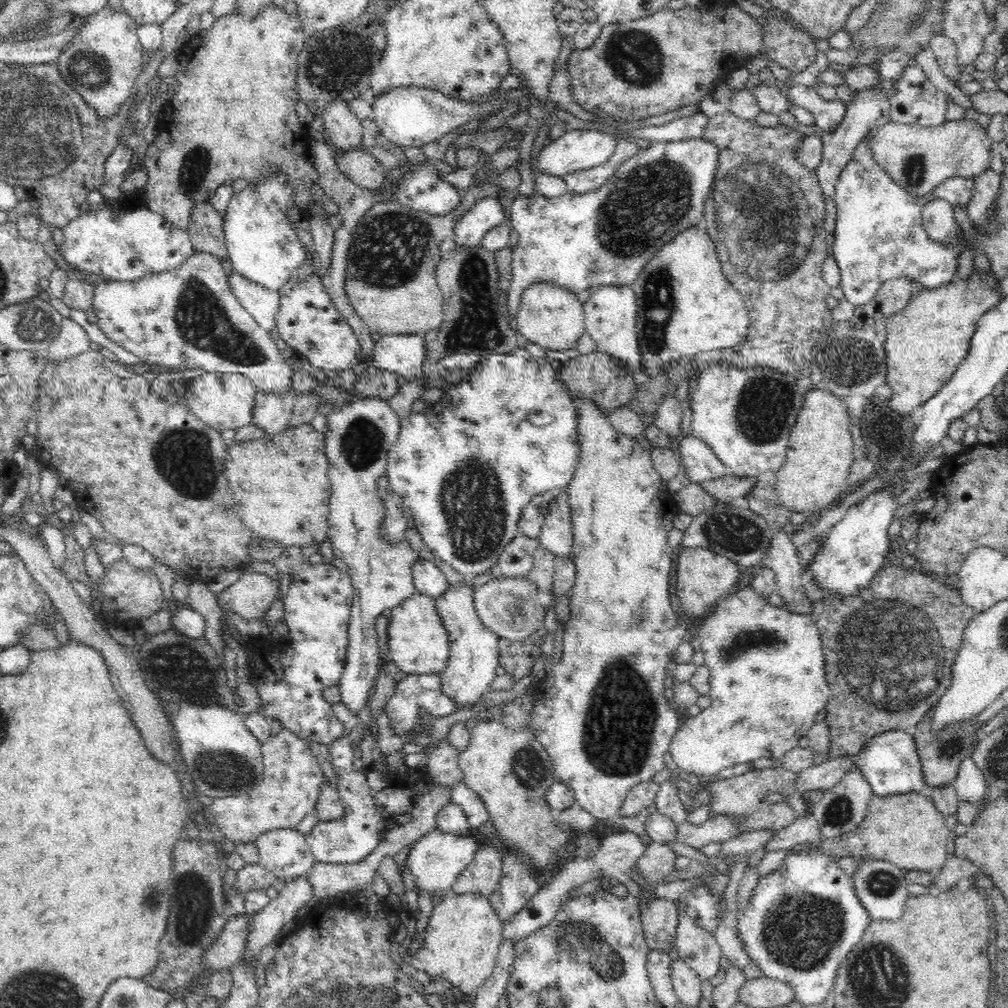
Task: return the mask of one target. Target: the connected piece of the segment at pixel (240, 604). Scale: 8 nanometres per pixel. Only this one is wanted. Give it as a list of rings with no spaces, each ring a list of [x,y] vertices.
[[[246,571],[235,584],[223,590],[217,601],[220,608],[236,612],[246,620],[265,619],[280,584],[269,575]]]

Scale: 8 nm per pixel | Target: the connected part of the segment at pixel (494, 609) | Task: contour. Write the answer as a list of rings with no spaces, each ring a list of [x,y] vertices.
[[[492,577],[488,583],[473,590],[475,609],[484,626],[495,632],[499,638],[512,641],[525,640],[543,628],[544,609],[543,597],[534,582],[528,577]]]

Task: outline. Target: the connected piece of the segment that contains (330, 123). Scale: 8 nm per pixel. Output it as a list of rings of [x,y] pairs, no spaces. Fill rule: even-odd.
[[[336,100],[331,109],[318,113],[324,119],[326,140],[340,151],[363,148],[363,126],[344,100]]]

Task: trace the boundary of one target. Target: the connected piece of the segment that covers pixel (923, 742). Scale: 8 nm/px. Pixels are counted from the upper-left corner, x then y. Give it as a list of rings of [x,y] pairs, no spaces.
[[[926,716],[914,728],[908,727],[905,729],[905,732],[912,735],[912,738],[916,741],[925,783],[931,787],[952,785],[957,777],[962,759],[971,757],[975,746],[981,741],[983,737],[981,728],[984,724],[977,726],[976,716],[976,718],[966,720],[966,722],[950,724],[950,726],[942,728],[942,730],[931,730],[930,721],[931,717]]]

